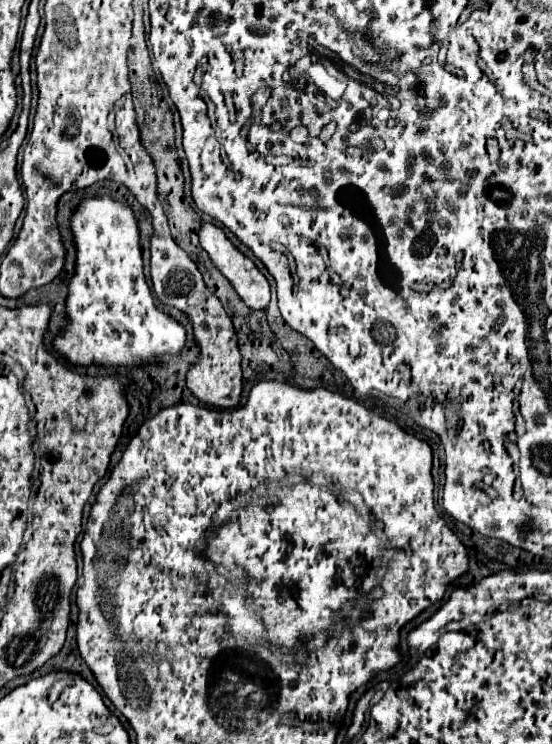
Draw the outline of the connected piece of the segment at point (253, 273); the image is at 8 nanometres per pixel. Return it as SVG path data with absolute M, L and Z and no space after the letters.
M202 224L198 236L200 236L202 248L210 254L212 262L220 268L220 272L232 282L232 286L236 288L238 296L240 296L252 310L264 310L264 308L268 306L268 302L270 302L270 284L268 284L266 276L256 268L256 264L254 264L248 256L244 256L244 254L228 240L228 236L224 234L224 230L218 228L216 224Z

